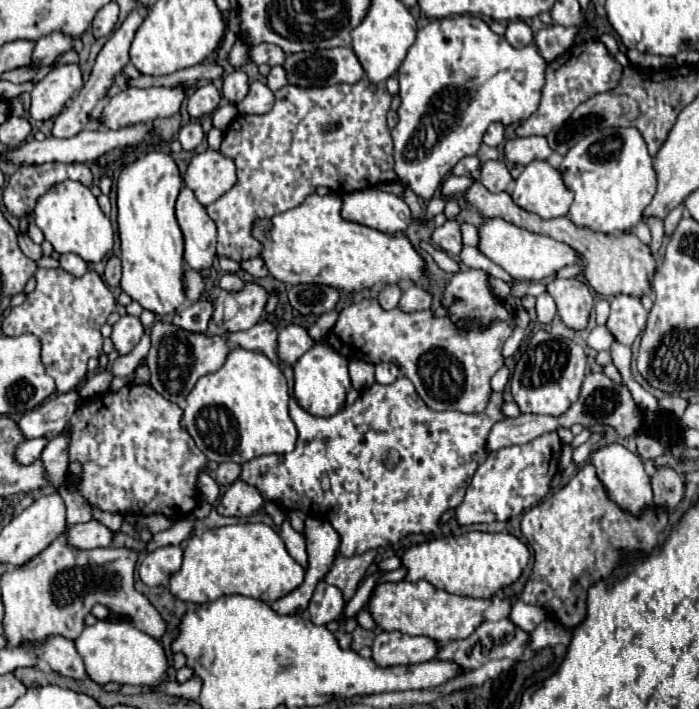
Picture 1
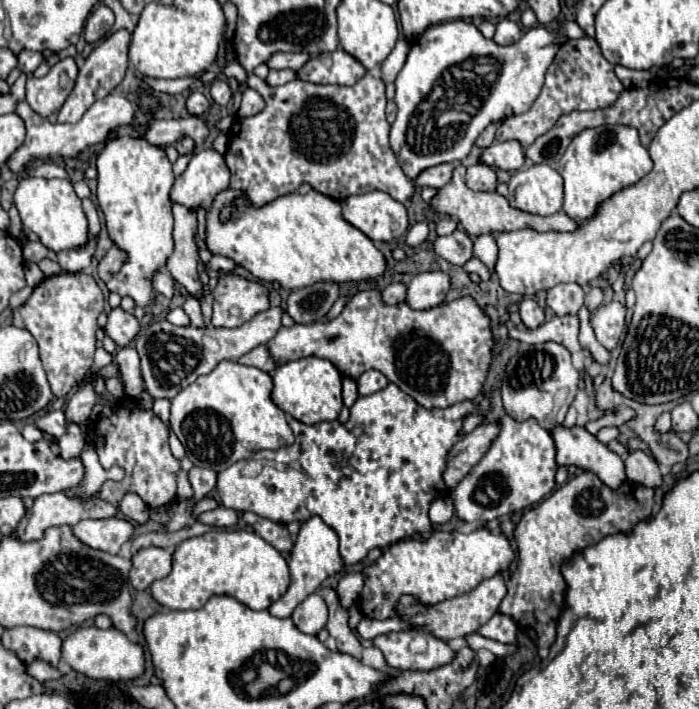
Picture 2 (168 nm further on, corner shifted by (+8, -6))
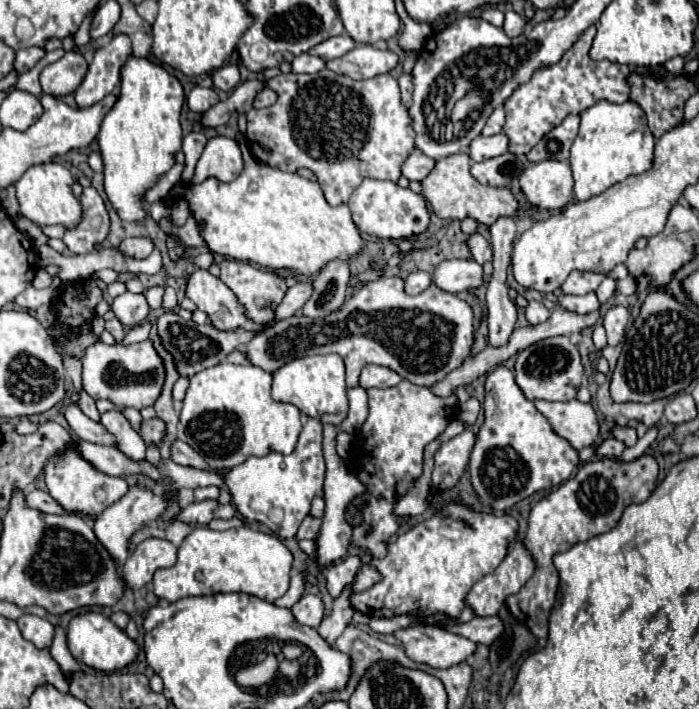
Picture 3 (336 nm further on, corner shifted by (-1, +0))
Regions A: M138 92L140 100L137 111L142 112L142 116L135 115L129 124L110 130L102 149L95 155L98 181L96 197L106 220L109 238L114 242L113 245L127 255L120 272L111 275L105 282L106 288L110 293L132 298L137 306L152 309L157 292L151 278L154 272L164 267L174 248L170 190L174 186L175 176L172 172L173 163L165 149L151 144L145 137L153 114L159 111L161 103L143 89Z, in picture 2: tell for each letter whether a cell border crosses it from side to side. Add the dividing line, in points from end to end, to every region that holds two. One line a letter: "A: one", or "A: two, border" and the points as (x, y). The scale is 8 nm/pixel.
A: one

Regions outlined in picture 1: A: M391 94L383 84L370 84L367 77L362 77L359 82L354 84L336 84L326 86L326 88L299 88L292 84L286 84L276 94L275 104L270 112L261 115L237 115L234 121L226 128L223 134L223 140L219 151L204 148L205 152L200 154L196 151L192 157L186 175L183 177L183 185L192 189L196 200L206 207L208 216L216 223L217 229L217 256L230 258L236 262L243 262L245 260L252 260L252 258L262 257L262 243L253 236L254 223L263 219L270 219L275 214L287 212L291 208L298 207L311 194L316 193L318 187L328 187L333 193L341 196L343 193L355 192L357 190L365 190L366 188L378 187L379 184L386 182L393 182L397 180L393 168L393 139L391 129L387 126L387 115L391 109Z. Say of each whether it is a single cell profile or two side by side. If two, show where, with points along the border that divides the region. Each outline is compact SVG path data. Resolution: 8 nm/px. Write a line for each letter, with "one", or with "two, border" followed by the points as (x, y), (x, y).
A: two, border (219, 150), (233, 162), (236, 171), (236, 181), (220, 197), (206, 207)

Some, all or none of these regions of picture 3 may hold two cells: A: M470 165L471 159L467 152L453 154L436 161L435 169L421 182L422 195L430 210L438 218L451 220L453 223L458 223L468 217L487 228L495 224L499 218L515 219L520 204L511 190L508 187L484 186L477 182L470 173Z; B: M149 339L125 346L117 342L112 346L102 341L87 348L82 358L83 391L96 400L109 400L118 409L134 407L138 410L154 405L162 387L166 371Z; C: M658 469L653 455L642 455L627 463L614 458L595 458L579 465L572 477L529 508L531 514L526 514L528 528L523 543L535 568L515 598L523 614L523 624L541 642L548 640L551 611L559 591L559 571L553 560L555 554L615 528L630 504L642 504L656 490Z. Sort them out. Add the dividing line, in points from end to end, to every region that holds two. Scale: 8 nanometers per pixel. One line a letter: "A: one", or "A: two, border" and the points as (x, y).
A: one
B: one
C: one

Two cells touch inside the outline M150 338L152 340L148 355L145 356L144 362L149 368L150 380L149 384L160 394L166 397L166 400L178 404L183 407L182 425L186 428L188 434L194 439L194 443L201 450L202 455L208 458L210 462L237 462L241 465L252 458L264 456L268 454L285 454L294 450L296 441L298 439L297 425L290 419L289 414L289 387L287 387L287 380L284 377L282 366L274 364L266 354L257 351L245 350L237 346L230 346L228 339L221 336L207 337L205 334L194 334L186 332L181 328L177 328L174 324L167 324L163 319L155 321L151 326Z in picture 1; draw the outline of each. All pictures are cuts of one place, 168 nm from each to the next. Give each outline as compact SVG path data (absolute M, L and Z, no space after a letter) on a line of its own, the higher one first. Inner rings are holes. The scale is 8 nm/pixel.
M163 319L155 321L151 328L152 342L144 359L149 368L149 384L166 400L183 407L198 379L220 369L232 346L228 339L221 336L207 337L205 334L186 332L172 323L165 323Z
M232 346L220 369L198 379L186 398L181 423L194 439L202 455L210 462L237 462L242 465L258 456L290 453L298 439L297 425L290 419L289 387L282 366L274 364L262 352L245 350L237 346Z

